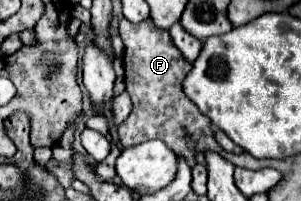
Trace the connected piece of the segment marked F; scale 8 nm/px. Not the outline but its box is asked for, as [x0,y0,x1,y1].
[118,20,224,158]

